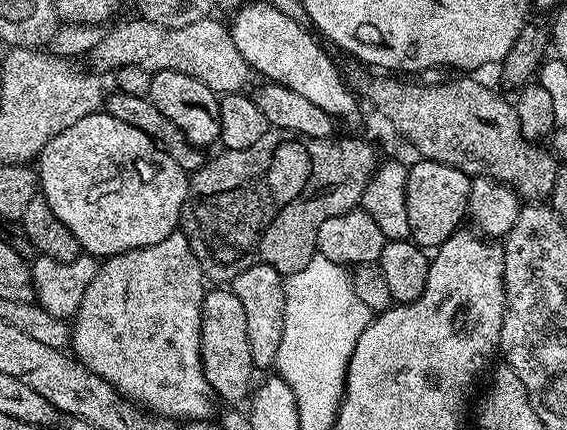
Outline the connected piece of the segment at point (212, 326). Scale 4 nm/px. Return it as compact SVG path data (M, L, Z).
M214 286L206 293L200 318L200 354L202 369L206 375L206 381L210 384L210 391L219 401L242 399L245 401L251 395L250 379L256 375L256 369L252 362L252 353L248 351L248 317L244 314L244 306L240 298L236 298L236 294L229 287Z

